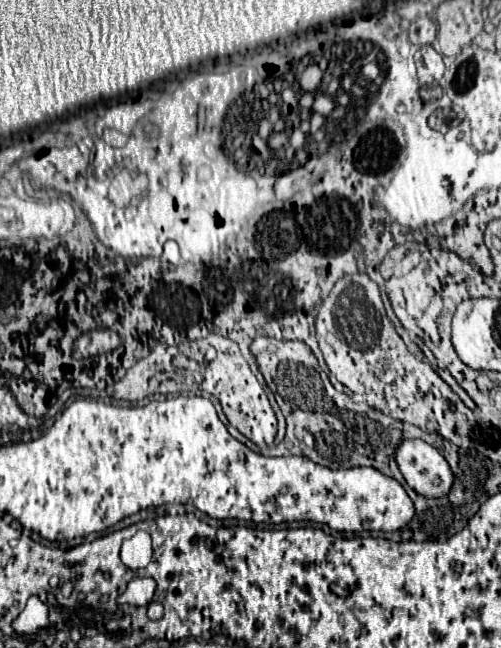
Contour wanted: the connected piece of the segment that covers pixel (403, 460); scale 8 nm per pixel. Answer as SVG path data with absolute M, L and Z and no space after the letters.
M401 439L395 461L407 481L423 497L443 497L449 493L453 473L443 455L421 439Z

